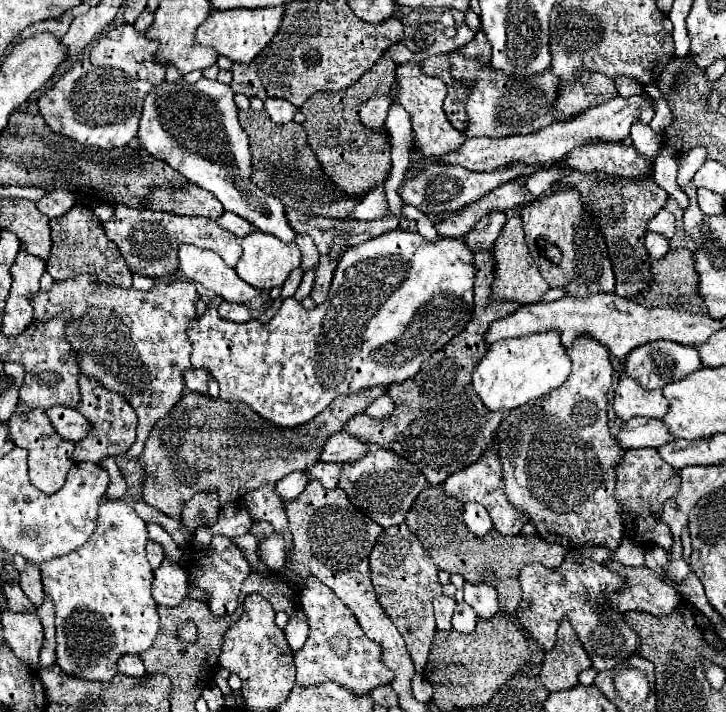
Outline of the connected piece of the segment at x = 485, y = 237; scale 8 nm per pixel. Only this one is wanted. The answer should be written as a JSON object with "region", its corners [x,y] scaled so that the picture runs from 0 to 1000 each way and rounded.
{"region":[[[685,296],[685,299],[676,299],[671,302],[668,308],[663,308],[652,324],[638,336],[640,344],[649,350],[649,355],[657,355],[657,353],[674,353],[690,324],[690,319],[696,316],[698,310],[698,302]]]}

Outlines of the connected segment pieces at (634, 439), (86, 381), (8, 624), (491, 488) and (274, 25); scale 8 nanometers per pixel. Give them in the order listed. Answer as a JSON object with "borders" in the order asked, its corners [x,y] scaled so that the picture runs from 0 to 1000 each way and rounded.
{"borders":[[[[875,586],[875,588],[861,591],[850,608],[850,622],[855,631],[875,631],[875,628],[905,631],[924,619],[927,619],[927,614],[910,588]]],[[[117,527],[109,529],[109,544],[112,544],[114,563],[109,566],[106,577],[114,580],[131,597],[125,611],[134,611],[134,614],[120,611],[117,617],[105,622],[101,647],[138,650],[146,642],[169,639],[187,618],[190,588],[183,572],[167,555],[142,546],[139,541],[134,541],[128,532]]],[[[12,855],[1,858],[1,878],[7,906],[18,920],[45,942],[54,942],[54,917],[59,906],[59,881],[48,858],[18,861]]],[[[685,617],[679,619],[676,631],[652,653],[624,664],[621,670],[613,673],[613,678],[607,678],[607,687],[616,698],[627,698],[629,704],[635,706],[643,706],[643,704],[654,704],[654,706],[663,706],[671,721],[676,723],[679,729],[679,737],[687,749],[693,751],[715,751],[718,740],[726,735],[726,729],[720,729],[720,723],[698,704],[698,695],[693,690],[693,664],[690,664],[690,650],[687,650],[687,639],[685,639]]],[[[365,10],[365,13],[313,13],[299,15],[293,13],[288,24],[271,38],[269,55],[277,63],[293,66],[302,77],[315,80],[326,88],[346,88],[357,72],[373,58],[373,52],[382,46],[387,35],[390,10]]]]}

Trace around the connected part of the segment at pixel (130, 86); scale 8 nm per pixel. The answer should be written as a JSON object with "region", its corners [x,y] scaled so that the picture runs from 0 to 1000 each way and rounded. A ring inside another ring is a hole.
{"region":[[[178,32],[145,44],[128,69],[54,136],[51,147],[65,176],[114,204],[150,209],[178,204],[191,184],[197,139],[227,114],[225,91],[213,88],[216,66],[216,58],[189,46]]]}

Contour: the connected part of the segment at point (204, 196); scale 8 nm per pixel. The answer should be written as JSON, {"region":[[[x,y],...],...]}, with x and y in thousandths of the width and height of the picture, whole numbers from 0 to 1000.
{"region":[[[260,257],[260,263],[238,265],[222,263],[205,274],[205,294],[230,296],[241,302],[274,302],[285,308],[299,308],[307,299],[307,288],[282,265]]]}

